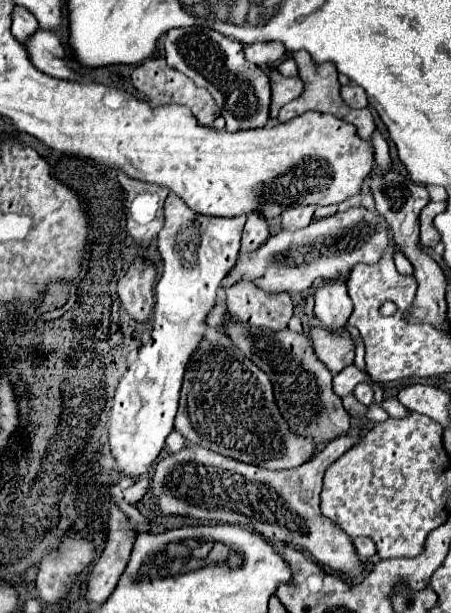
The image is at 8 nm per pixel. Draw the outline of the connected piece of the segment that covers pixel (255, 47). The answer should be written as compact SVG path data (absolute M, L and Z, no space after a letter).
M269 41L269 43L253 43L253 45L247 45L243 49L243 53L245 53L245 59L249 63L255 63L259 67L267 67L267 65L273 65L273 63L281 61L287 51L285 51L283 43Z

